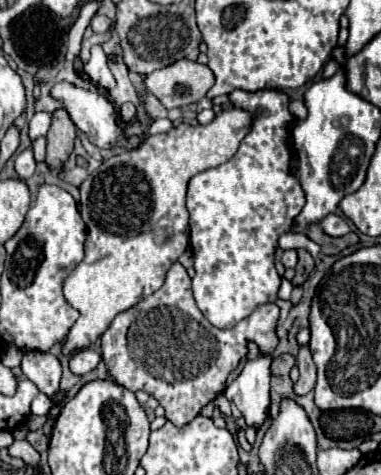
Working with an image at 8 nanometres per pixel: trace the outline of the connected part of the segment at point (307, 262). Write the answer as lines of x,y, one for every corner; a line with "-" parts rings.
299,249
299,263
297,263
297,267
295,267
295,277
293,277
293,285
303,285
307,279
309,279
309,275
313,273
313,269
315,269
315,261
313,261
313,257
309,255
309,251
305,251
305,249

